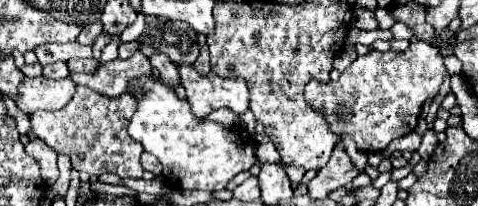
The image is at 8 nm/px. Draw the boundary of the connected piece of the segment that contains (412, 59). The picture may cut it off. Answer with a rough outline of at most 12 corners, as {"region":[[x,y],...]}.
{"region":[[437,47],[359,55],[305,101],[365,153],[417,127]]}

